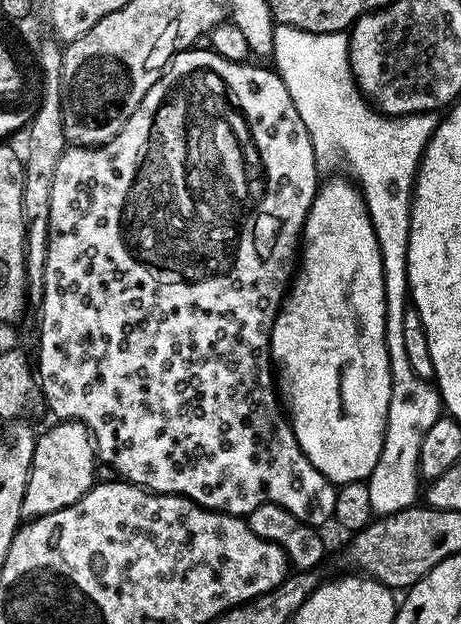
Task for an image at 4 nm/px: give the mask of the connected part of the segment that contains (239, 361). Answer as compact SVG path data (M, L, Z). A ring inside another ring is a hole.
M179 51L172 58L171 63L160 72L160 79L152 85L152 88L142 97L138 109L122 125L122 129L113 137L109 143L102 147L77 147L75 145L65 146L62 157L58 161L58 167L54 169L54 183L50 185L50 233L48 234L48 248L46 249L46 277L44 278L44 296L38 305L40 311L40 363L38 359L38 391L42 396L42 403L49 407L56 414L55 418L60 421L75 421L83 423L96 444L96 454L99 462L117 471L121 480L144 487L147 491L155 491L158 495L184 495L192 499L200 507L208 507L212 511L222 511L225 515L238 515L246 517L258 505L263 503L277 503L284 507L298 521L306 525L320 529L323 523L332 523L335 516L335 501L337 484L330 482L302 453L298 441L292 432L291 422L282 406L281 396L278 394L278 379L274 374L272 361L272 350L270 349L270 335L272 326L280 312L280 304L288 293L288 288L294 278L294 268L298 263L298 248L302 243L302 232L304 222L308 216L310 205L314 201L318 190L318 178L316 179L316 167L318 160L314 153L314 145L310 133L306 133L306 125L302 125L302 117L298 117L298 109L294 109L294 101L290 101L290 93L286 85L280 80L275 70L267 71L264 67L251 67L251 62L245 61L235 63L234 60L227 60L209 51Z

